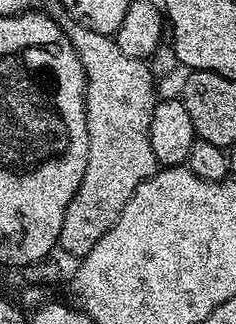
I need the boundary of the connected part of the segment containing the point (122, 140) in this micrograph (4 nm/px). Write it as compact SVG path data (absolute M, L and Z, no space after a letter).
M71 17L60 21L69 48L78 54L84 78L86 102L86 126L88 127L88 167L84 167L84 179L68 211L64 211L64 227L60 227L58 245L74 259L81 259L96 247L103 235L120 219L120 211L132 199L132 191L144 183L160 166L152 155L150 124L156 104L154 84L147 62L132 59L116 47L111 35L100 35L76 24Z

